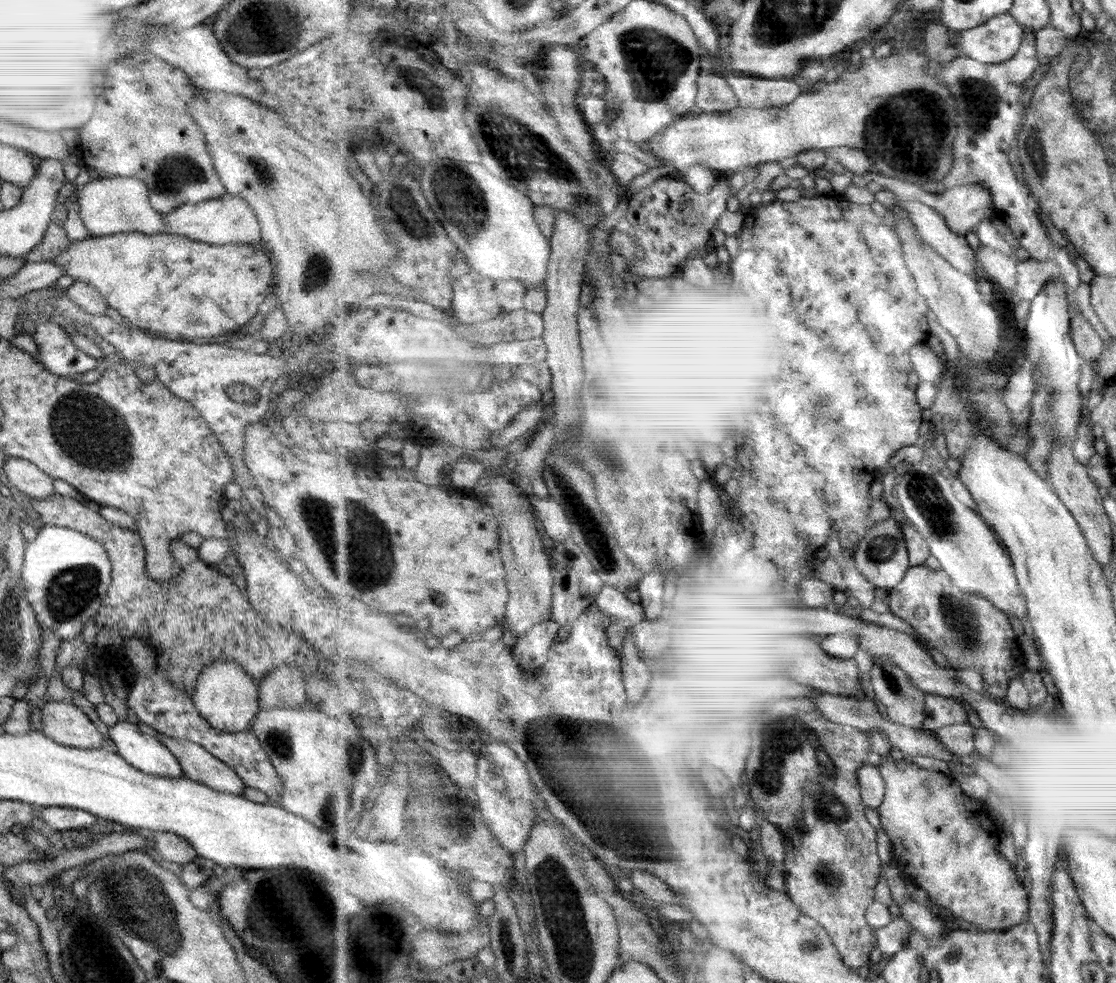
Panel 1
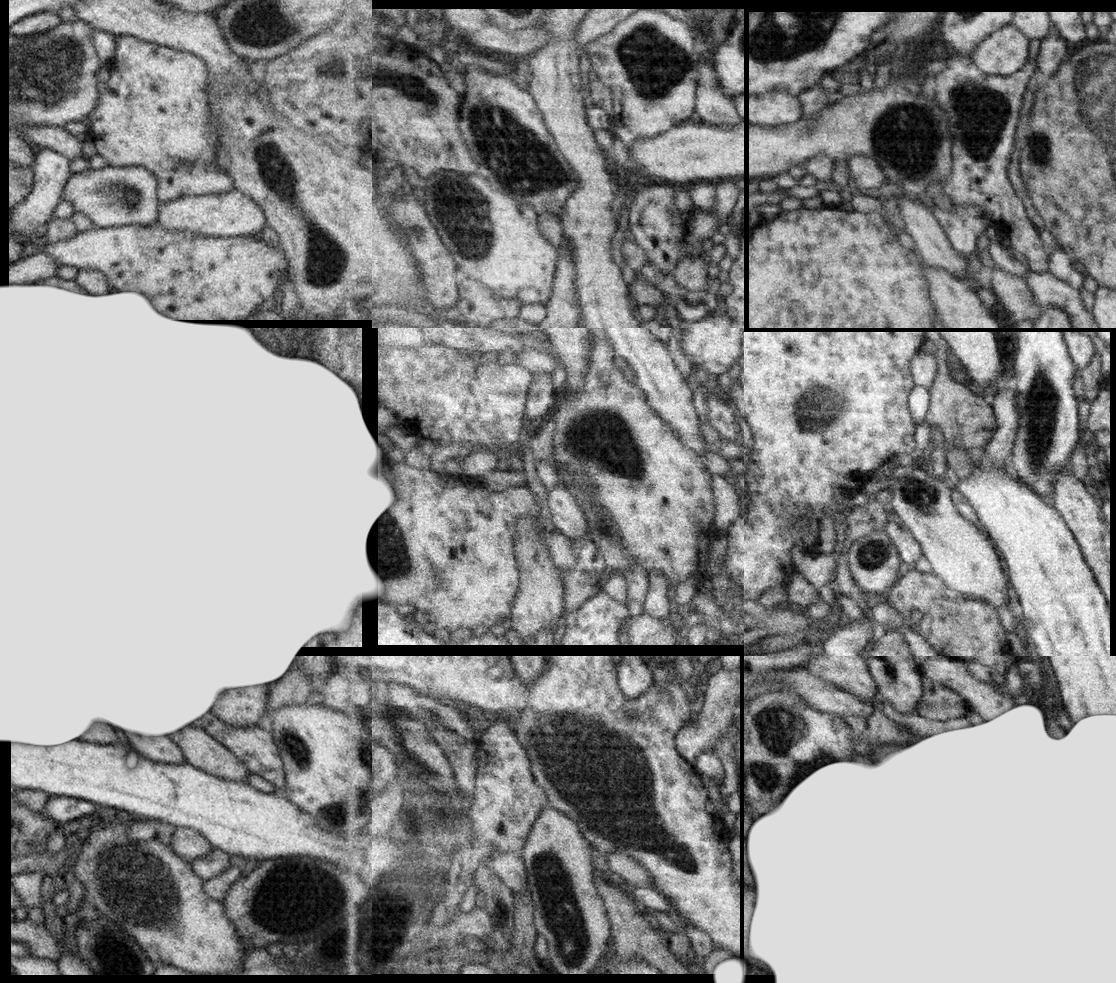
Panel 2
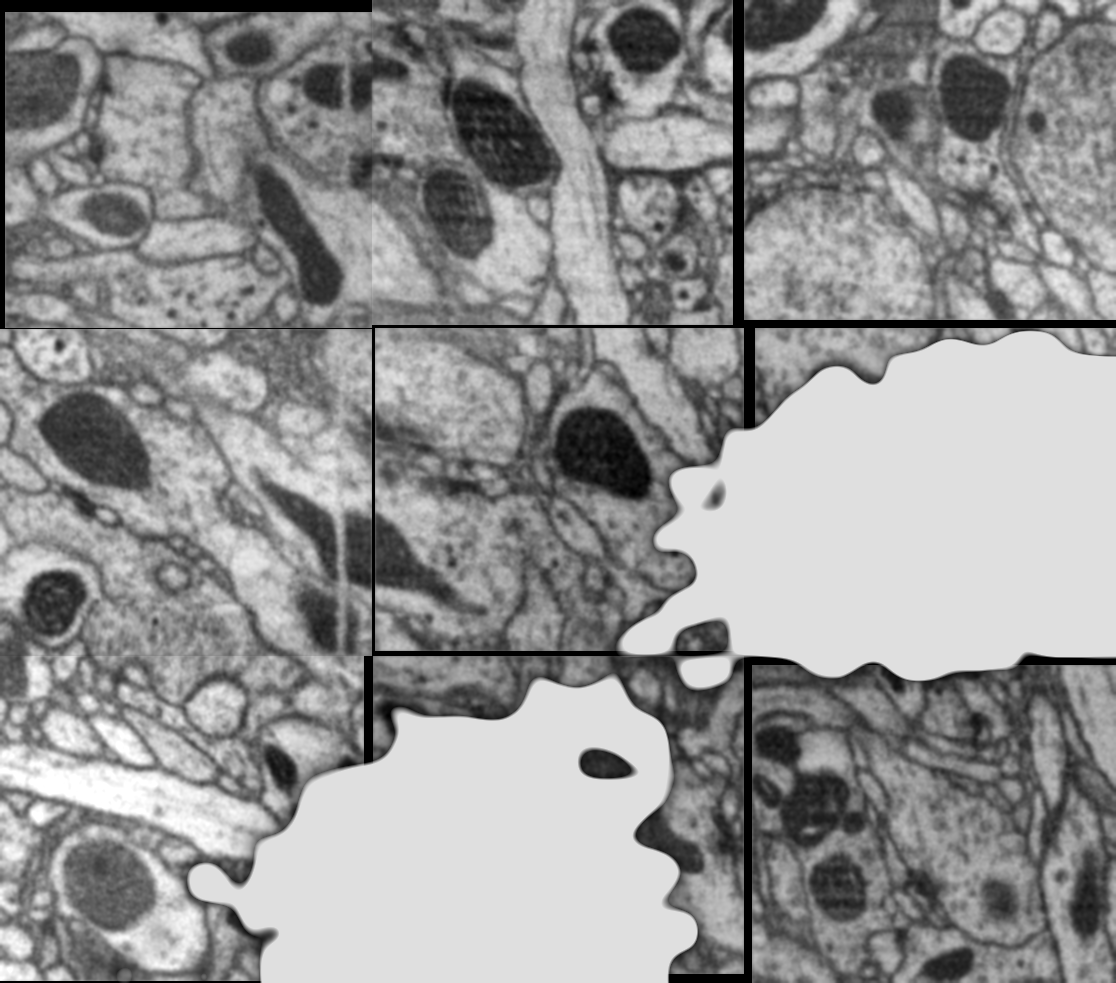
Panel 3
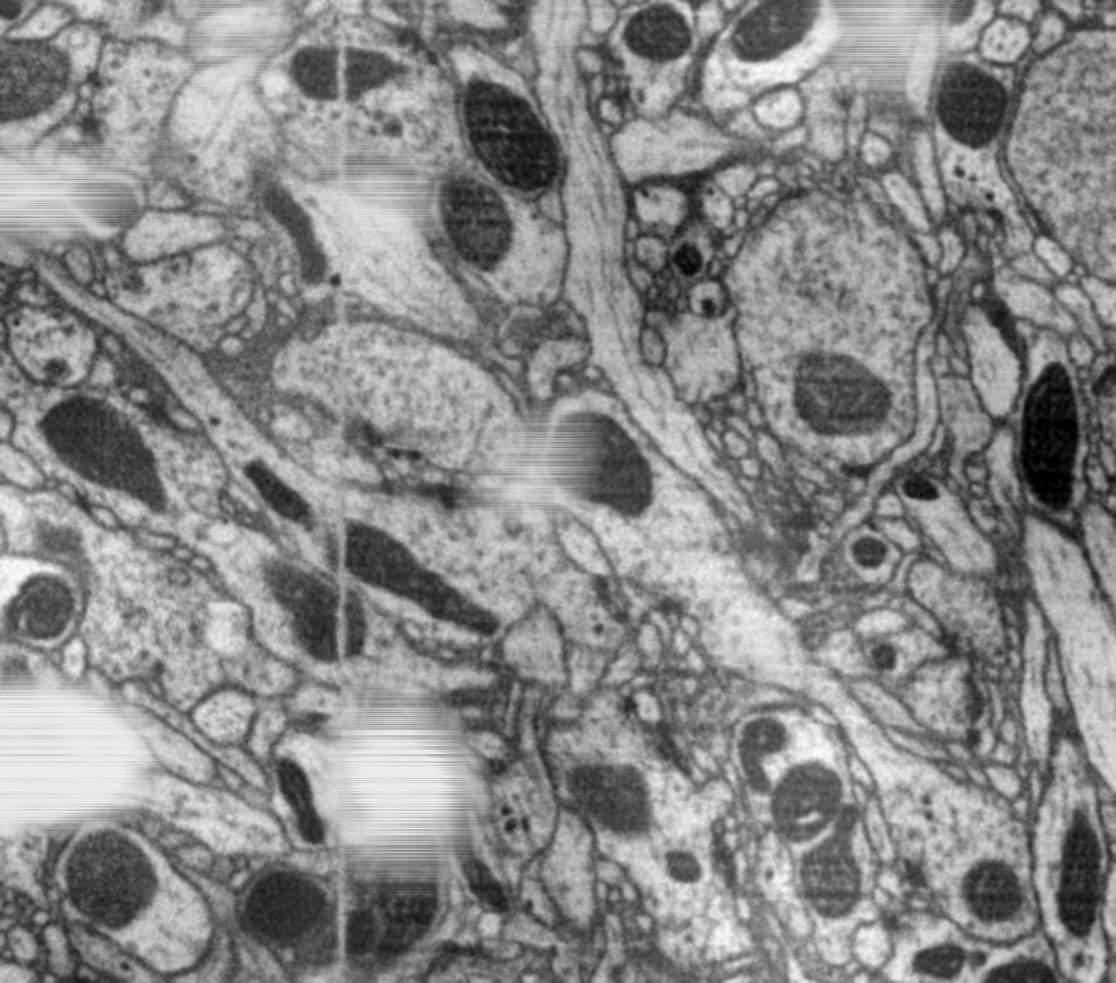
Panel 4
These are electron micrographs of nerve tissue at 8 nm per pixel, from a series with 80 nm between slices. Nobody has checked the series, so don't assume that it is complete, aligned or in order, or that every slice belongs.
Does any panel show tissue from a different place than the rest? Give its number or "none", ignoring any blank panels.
none

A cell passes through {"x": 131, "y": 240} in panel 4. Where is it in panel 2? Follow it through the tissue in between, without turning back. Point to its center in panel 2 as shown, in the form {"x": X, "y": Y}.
{"x": 229, "y": 215}

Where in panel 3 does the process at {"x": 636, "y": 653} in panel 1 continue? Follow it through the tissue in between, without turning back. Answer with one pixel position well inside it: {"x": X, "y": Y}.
{"x": 646, "y": 687}

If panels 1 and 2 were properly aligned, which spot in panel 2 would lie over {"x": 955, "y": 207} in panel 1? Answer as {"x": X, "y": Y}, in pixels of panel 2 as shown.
{"x": 959, "y": 219}

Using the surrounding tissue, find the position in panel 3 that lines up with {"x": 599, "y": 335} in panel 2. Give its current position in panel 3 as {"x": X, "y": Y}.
{"x": 596, "y": 341}

